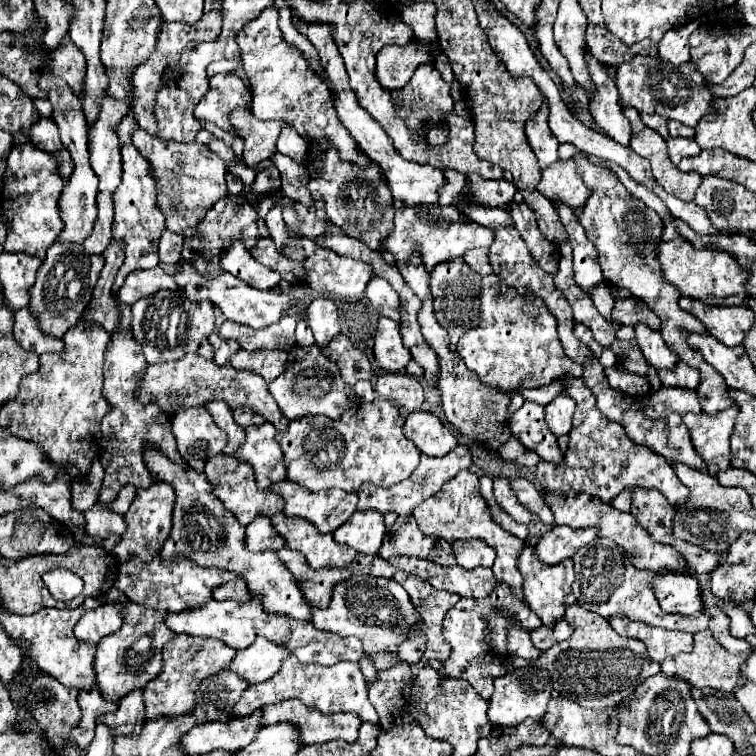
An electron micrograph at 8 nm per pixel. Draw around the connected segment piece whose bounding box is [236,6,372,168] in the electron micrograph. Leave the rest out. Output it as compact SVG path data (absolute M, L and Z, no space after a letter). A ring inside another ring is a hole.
M276 6L264 8L264 12L256 20L248 22L238 32L236 42L242 50L242 64L250 82L248 86L252 90L252 114L256 118L284 120L288 126L298 130L302 138L310 138L310 156L314 160L324 154L326 138L326 142L336 148L344 162L352 162L362 168L372 164L372 160L364 156L356 140L352 140L352 136L348 136L348 130L340 124L328 86L320 80L320 76L316 76L316 72L312 72L312 66L304 60L304 56L300 56L300 50L292 48L292 44L284 40L278 28Z

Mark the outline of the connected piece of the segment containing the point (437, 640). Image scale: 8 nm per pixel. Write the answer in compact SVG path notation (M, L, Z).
M396 572L394 580L406 592L410 592L410 600L416 608L416 614L420 616L420 632L424 632L426 636L426 650L422 656L424 662L428 658L446 658L448 644L442 638L442 620L448 614L448 610L458 602L458 596L446 590L438 590L426 580L408 572Z

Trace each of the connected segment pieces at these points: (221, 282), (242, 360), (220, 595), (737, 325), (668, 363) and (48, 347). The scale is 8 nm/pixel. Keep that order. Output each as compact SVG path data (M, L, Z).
M182 264L180 272L174 278L188 300L192 300L192 302L208 300L208 302L216 304L228 320L232 320L236 324L246 324L250 328L266 328L268 324L276 324L276 320L280 320L280 316L284 316L296 304L296 298L292 298L288 294L280 294L276 290L264 290L264 292L256 290L250 284L244 284L244 280L234 278L228 272L222 272L214 280L208 280L208 278L200 276L192 264Z
M238 350L232 356L230 364L236 370L256 372L258 376L262 376L270 384L272 380L276 380L284 372L286 352L282 352L282 350L276 350L276 352L270 352L270 350L256 350L256 352Z
M238 576L236 581L230 581L212 592L213 598L218 601L234 599L239 603L246 603L251 599L249 589L243 576Z
M682 296L680 308L696 316L706 330L726 346L738 346L754 324L754 312L742 306L706 306L700 300Z
M636 324L636 342L648 360L648 364L658 370L672 370L678 364L678 356L664 344L662 336L650 330L646 324Z
M20 308L14 312L16 322L14 322L14 338L26 346L28 350L36 354L44 352L64 352L64 342L56 340L44 332L40 332L36 318L28 312L28 308Z

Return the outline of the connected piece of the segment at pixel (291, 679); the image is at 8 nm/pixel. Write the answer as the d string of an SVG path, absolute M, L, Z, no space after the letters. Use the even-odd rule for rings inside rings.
M288 656L284 660L280 672L276 672L276 676L272 676L270 680L250 686L248 692L244 692L244 696L240 696L240 700L236 702L236 716L248 716L254 710L264 708L266 704L284 702L284 700L292 700L292 698L296 698L302 704L306 704L308 708L316 708L324 714L356 712L362 722L378 724L378 712L374 710L374 706L368 700L368 686L364 684L358 664L352 664L352 662L340 662L334 666L300 664L300 660L296 660L296 656Z

